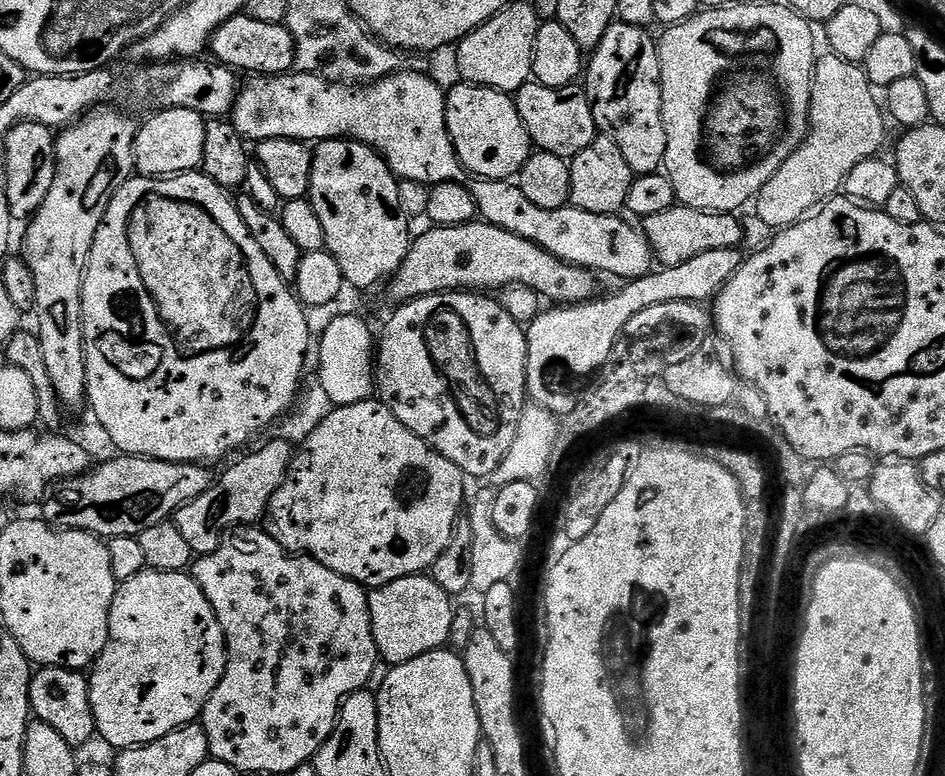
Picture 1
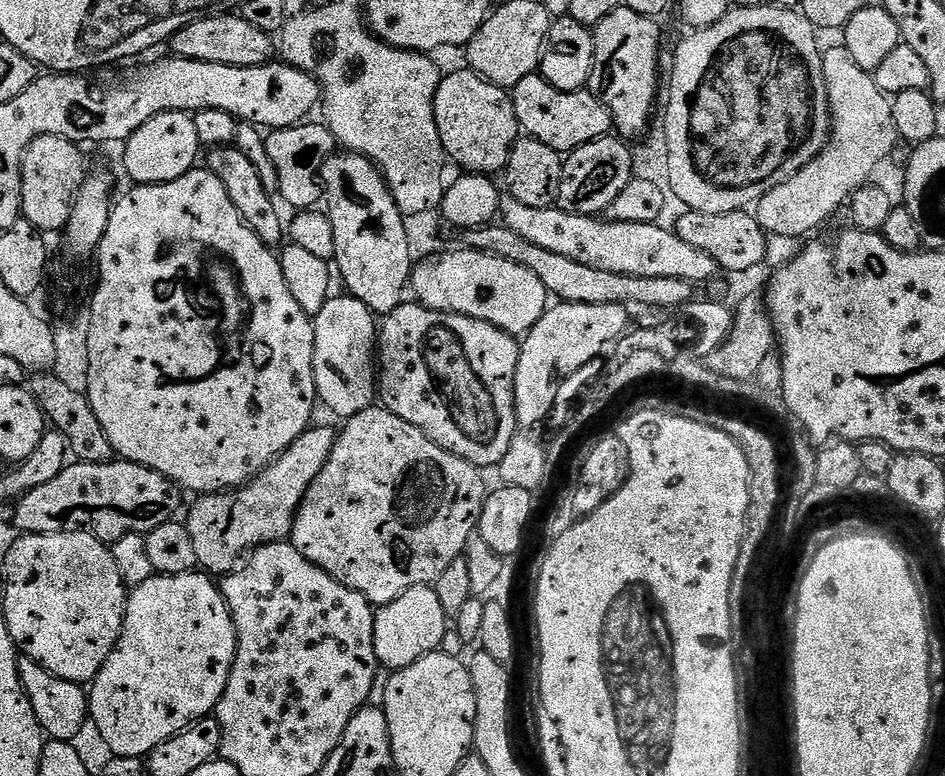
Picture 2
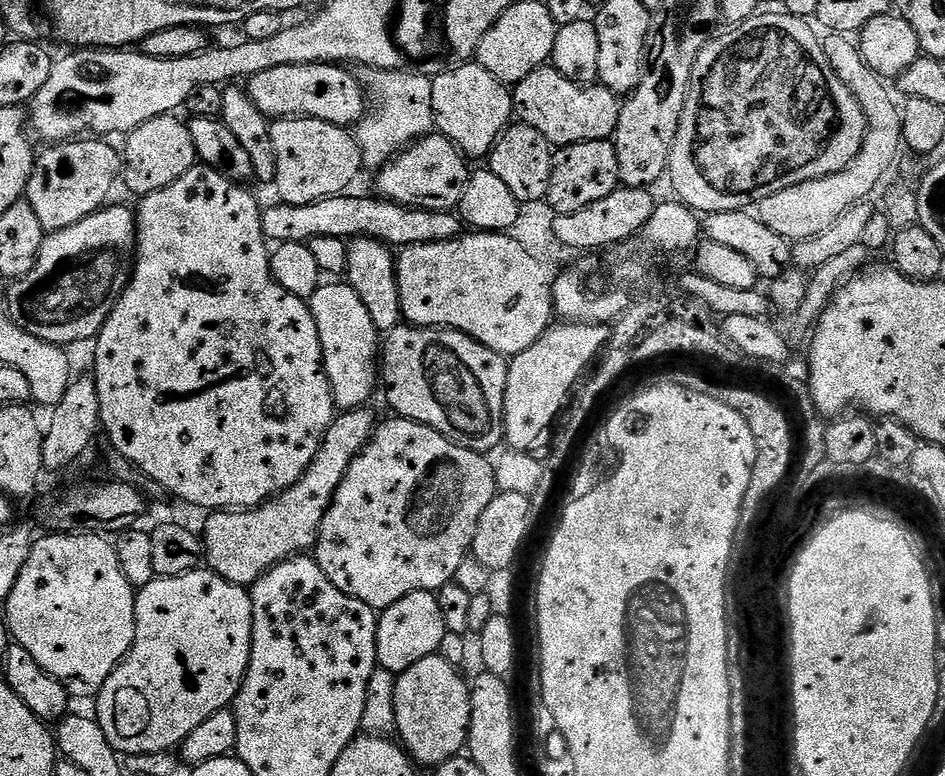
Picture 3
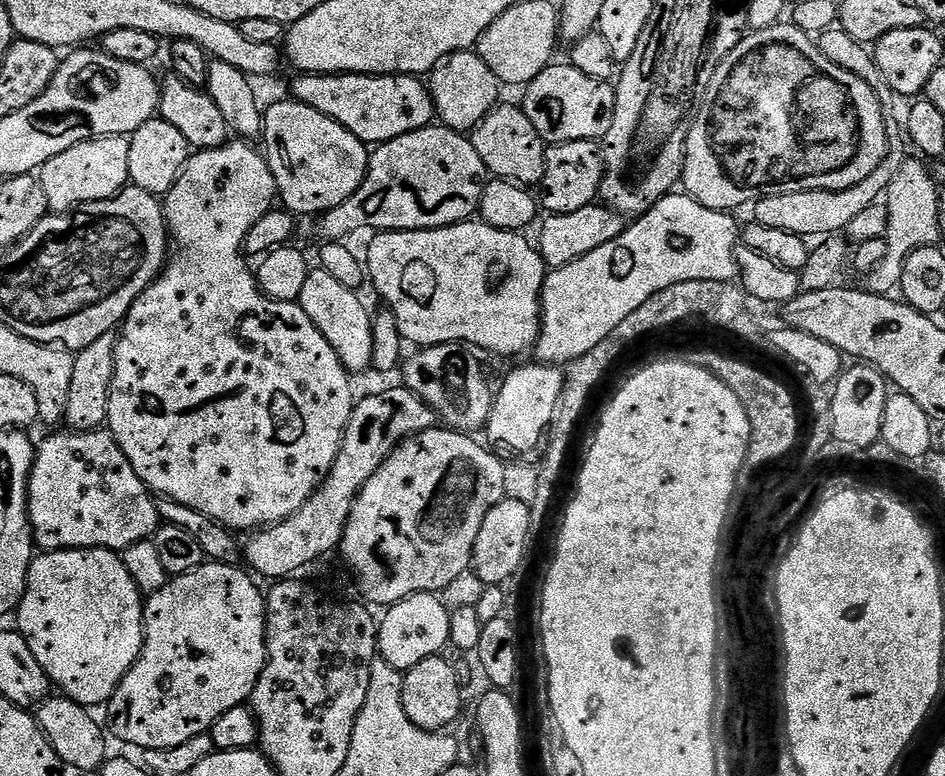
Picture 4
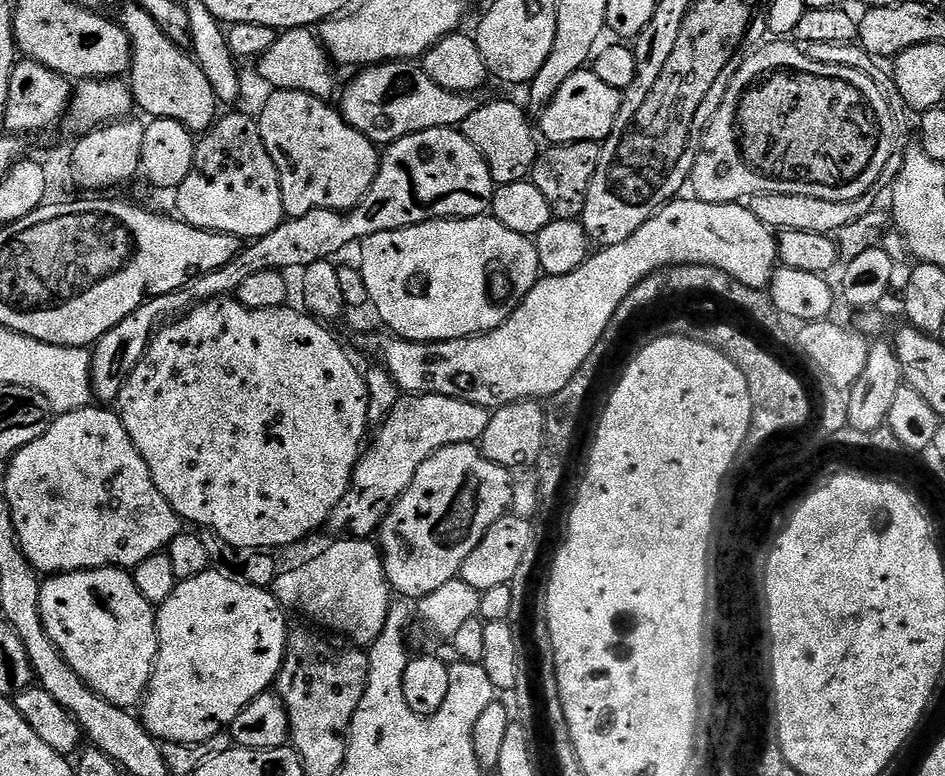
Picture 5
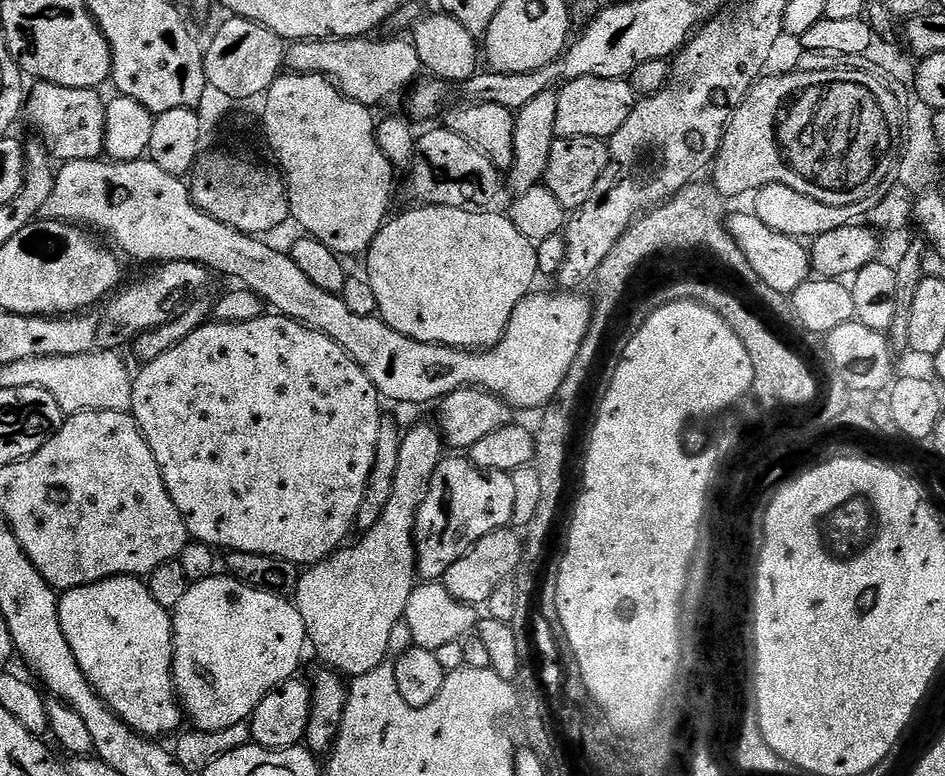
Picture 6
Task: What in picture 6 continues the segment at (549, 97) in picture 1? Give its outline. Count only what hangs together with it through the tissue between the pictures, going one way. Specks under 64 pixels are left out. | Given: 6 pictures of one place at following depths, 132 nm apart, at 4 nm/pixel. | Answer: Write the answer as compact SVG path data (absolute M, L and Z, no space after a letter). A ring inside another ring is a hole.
M578 78L569 80L558 92L558 118L556 136L581 136L608 140L630 118L636 105L637 94L627 79L607 80L606 78Z

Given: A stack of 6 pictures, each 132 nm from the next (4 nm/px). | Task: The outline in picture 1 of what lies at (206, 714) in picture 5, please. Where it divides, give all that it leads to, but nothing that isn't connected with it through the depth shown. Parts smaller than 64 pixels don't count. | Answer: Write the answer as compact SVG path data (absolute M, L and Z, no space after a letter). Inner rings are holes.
M153 568L134 574L134 578L123 581L117 587L114 602L110 606L110 614L108 615L108 641L102 650L102 654L92 665L88 676L90 706L94 714L99 739L104 739L112 747L112 750L123 750L139 744L149 744L155 740L161 740L166 734L176 732L190 723L199 721L200 713L203 712L210 694L214 694L218 682L222 682L222 674L227 668L228 648L224 644L222 626L218 626L218 618L214 614L210 602L206 602L206 594L202 594L196 579L187 571L159 572Z

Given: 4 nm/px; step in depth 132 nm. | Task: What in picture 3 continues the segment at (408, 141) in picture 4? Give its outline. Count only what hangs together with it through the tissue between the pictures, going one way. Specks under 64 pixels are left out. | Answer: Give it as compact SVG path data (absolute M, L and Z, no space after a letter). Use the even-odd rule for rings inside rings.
M429 134L404 149L398 156L375 173L376 188L385 200L404 204L407 208L425 208L435 212L451 212L459 209L462 194L470 175L469 161L459 148L439 134Z

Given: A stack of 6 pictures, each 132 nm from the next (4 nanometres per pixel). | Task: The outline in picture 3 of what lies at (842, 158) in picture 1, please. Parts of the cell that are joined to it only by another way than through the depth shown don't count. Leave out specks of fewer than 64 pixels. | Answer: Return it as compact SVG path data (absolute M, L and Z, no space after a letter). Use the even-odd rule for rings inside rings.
M848 34L825 35L822 43L830 66L836 71L841 82L854 94L860 106L860 115L864 117L866 125L864 141L862 150L858 150L854 162L850 162L846 170L838 170L838 174L790 186L760 201L758 215L762 226L770 226L774 234L789 242L814 238L822 234L822 230L834 226L835 220L841 214L846 214L850 206L865 203L869 199L868 195L880 183L879 188L885 183L884 175L893 171L893 165L902 149L901 109L892 101L892 96L888 93L889 85L881 76L874 74L870 66L866 66L860 53L859 43Z

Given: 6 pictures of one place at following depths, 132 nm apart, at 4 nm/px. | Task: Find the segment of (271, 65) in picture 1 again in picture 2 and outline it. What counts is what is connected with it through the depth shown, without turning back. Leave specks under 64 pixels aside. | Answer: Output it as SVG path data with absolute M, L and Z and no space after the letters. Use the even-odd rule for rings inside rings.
M243 15L207 16L204 20L196 20L178 30L172 36L170 47L181 60L197 60L198 62L214 62L222 66L262 66L269 63L274 56L274 40L271 35L258 26L250 26Z

